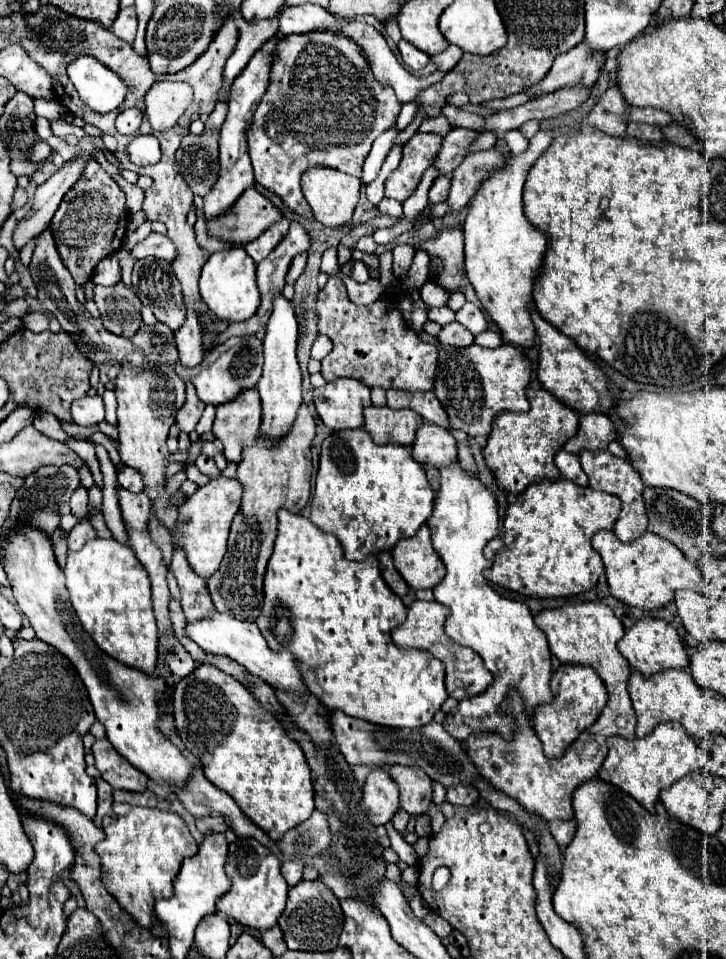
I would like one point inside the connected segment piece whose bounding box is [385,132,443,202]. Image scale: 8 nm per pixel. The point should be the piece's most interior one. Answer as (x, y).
(418, 154)

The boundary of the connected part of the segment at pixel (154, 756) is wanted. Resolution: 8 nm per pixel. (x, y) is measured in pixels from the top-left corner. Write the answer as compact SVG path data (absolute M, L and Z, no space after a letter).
M23 530L23 534L11 534L3 542L3 568L11 580L13 596L21 612L29 618L35 634L45 644L63 652L75 670L79 672L89 700L93 704L97 720L105 726L107 738L113 748L127 758L137 770L147 774L155 784L167 788L183 788L189 784L195 766L181 754L181 750L159 728L163 720L161 698L167 694L167 682L163 676L149 676L137 668L125 666L107 656L81 628L71 604L67 602L65 576L51 554L51 542L39 530Z

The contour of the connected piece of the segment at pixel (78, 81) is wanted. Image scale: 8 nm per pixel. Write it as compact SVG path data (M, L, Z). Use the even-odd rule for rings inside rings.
M79 56L67 66L67 74L81 100L97 114L117 110L127 96L127 82L93 56Z

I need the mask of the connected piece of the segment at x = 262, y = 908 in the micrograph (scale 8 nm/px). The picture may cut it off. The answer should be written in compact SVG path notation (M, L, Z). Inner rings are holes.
M237 838L233 844L229 844L229 858L225 864L225 872L231 878L233 886L223 898L219 898L219 912L227 914L229 918L249 928L257 930L273 928L281 912L285 910L289 890L279 868L281 862L275 858L275 854L271 854L269 848L261 846L253 838Z

